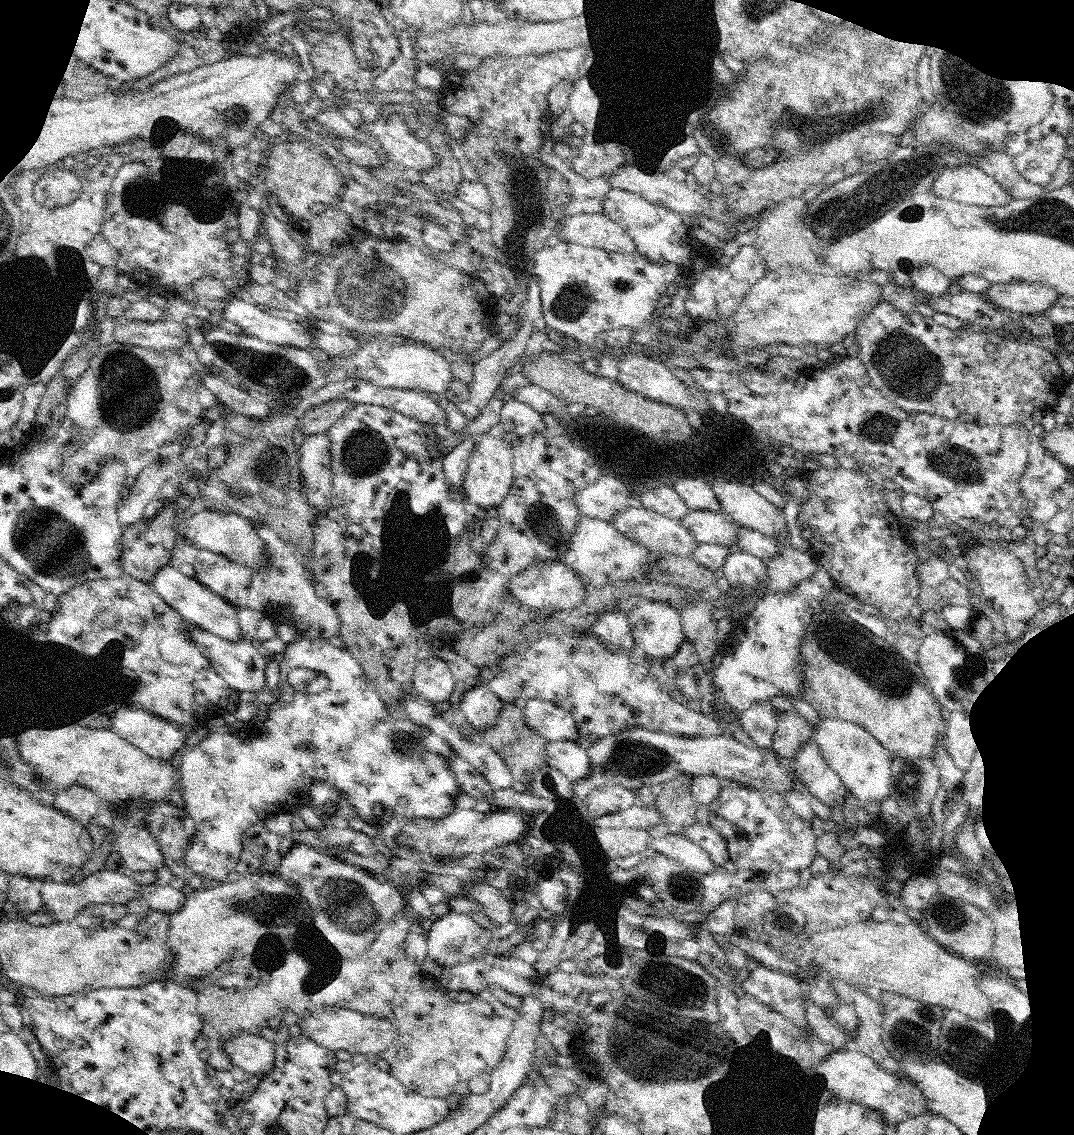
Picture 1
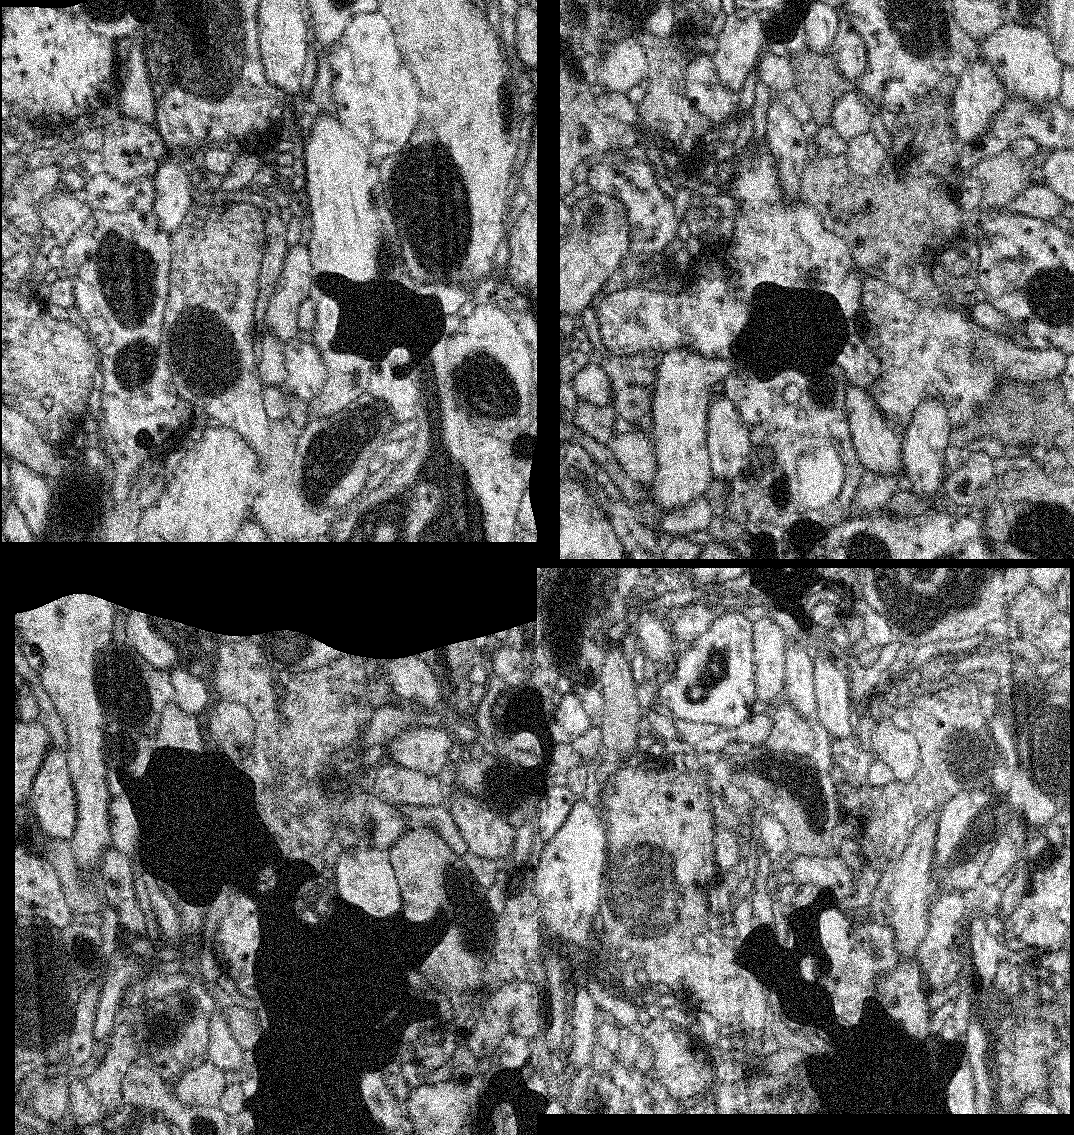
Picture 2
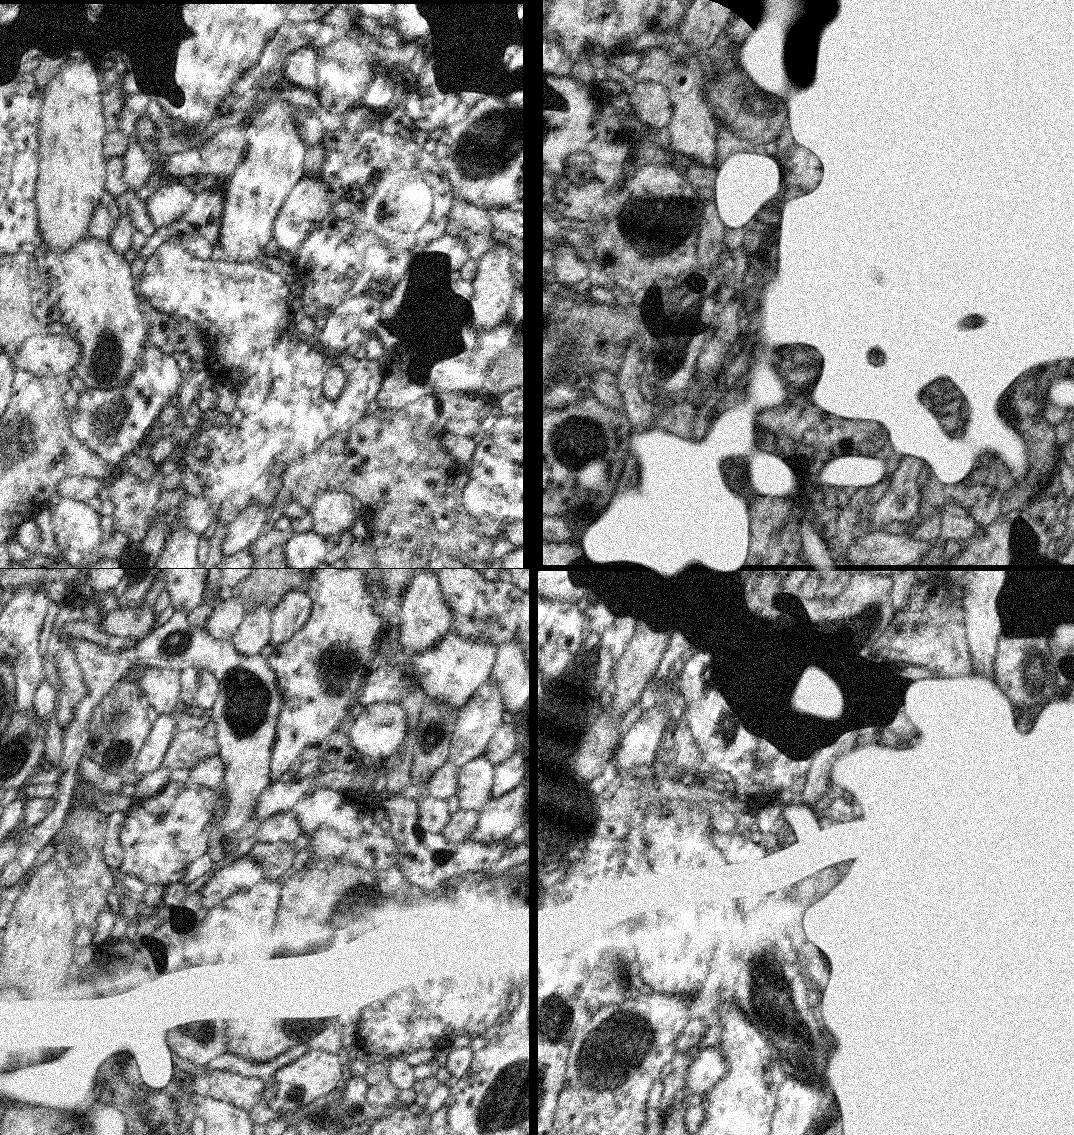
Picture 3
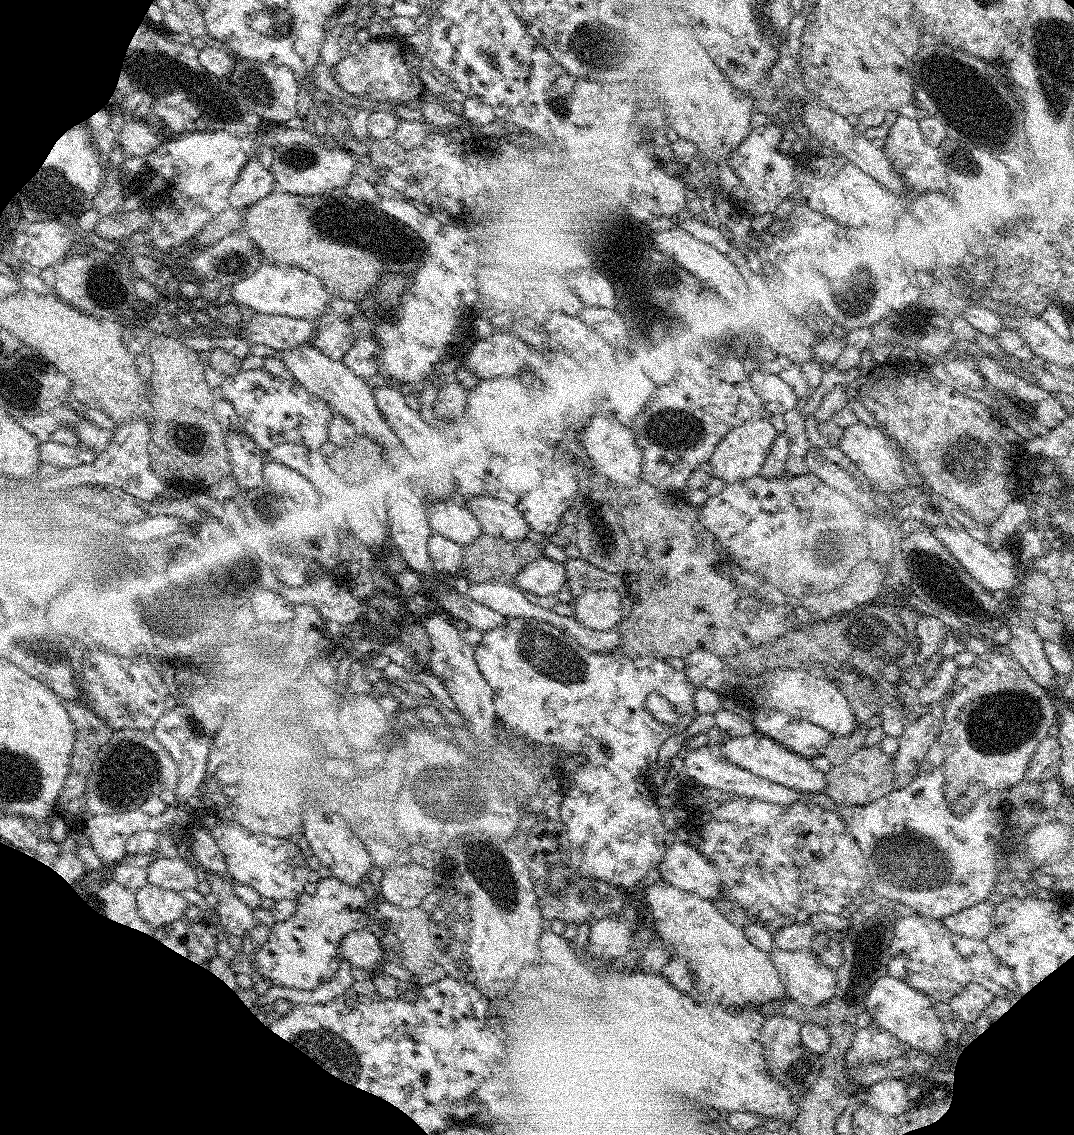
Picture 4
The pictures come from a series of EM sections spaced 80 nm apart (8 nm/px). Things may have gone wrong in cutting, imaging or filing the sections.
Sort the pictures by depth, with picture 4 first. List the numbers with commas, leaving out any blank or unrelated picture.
4, 1, 3, 2

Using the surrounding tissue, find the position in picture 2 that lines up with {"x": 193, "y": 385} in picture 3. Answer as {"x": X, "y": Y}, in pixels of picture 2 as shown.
{"x": 681, "y": 231}

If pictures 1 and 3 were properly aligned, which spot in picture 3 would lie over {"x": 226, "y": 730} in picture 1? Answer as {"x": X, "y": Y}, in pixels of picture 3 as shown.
{"x": 289, "y": 300}

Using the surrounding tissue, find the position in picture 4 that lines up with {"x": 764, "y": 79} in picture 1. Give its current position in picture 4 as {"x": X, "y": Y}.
{"x": 923, "y": 22}

